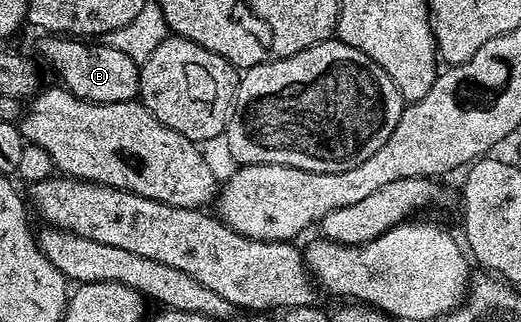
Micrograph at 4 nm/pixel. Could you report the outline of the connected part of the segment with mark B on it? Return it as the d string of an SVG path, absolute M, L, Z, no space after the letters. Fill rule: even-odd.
M45 36L38 44L40 61L57 73L56 81L70 90L76 98L88 102L131 102L141 89L141 68L135 60L106 44L100 46L73 36Z

